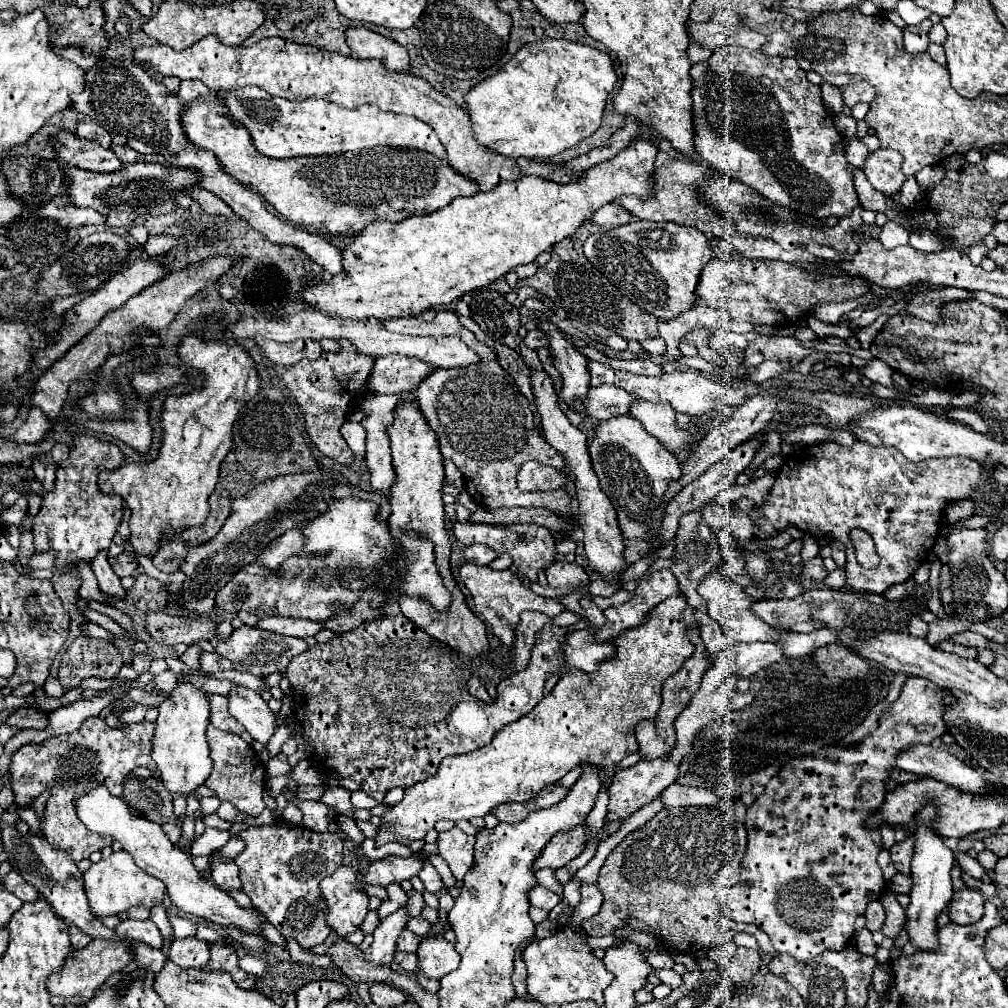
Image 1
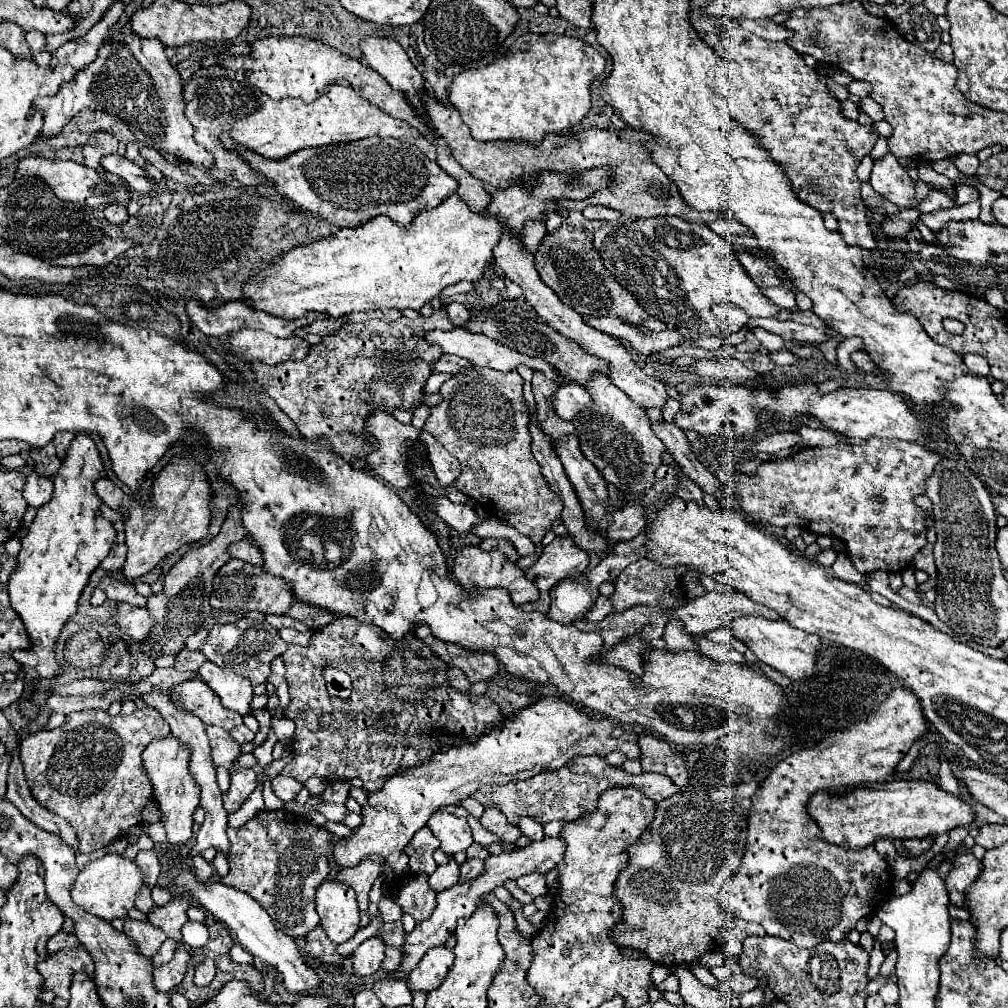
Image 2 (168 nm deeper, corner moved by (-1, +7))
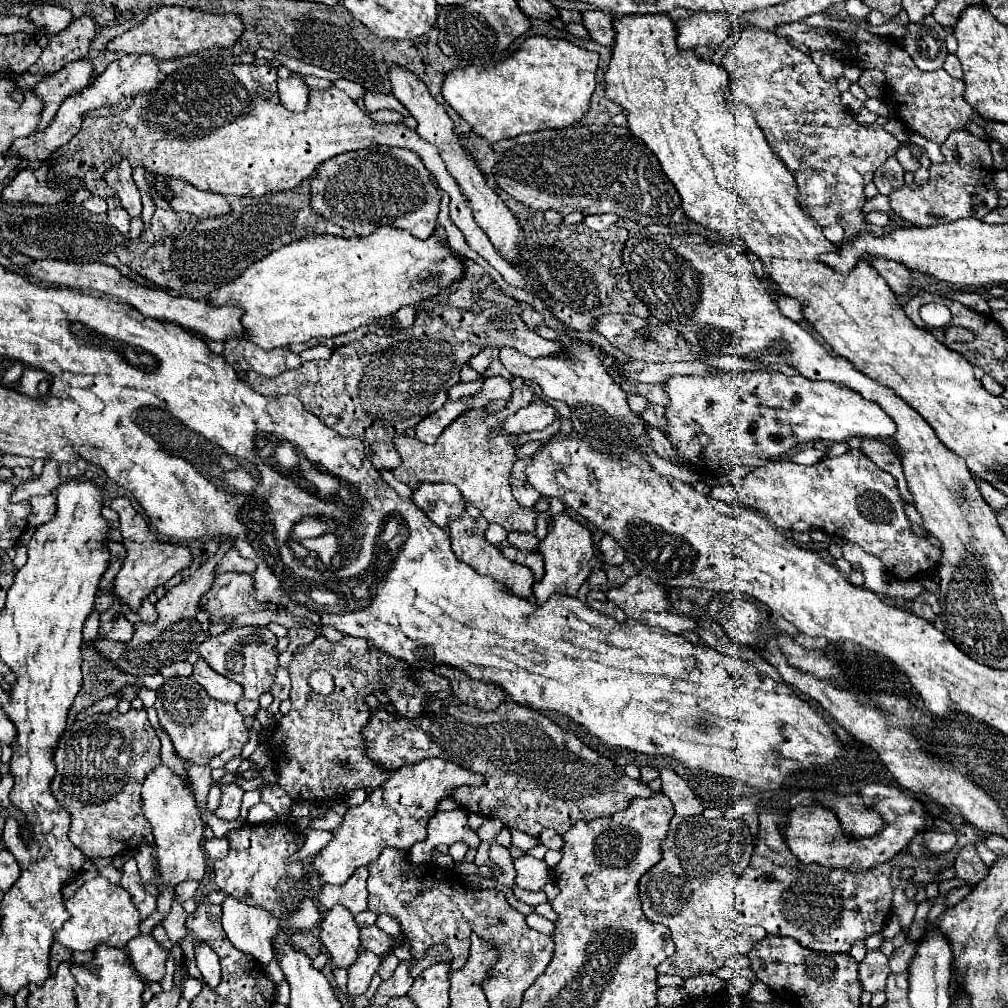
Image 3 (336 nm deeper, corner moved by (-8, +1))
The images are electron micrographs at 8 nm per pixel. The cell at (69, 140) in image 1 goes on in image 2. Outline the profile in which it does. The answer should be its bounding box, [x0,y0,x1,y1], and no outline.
[100,153,154,191]

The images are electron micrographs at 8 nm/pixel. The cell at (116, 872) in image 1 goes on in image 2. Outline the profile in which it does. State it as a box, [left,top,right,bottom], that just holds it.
[72,853,144,921]

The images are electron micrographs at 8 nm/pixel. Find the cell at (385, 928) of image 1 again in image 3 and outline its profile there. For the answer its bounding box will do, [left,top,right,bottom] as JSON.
[349,951,379,995]

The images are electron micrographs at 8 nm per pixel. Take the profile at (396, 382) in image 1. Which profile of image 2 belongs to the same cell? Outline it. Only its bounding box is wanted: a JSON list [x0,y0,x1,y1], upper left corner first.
[432,355,472,373]

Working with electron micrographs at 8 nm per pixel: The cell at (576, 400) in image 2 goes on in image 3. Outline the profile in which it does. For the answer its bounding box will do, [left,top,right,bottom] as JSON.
[489,403,557,437]

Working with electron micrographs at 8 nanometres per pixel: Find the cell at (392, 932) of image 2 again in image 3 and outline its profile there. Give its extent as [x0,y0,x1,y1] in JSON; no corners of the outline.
[359,925,391,955]

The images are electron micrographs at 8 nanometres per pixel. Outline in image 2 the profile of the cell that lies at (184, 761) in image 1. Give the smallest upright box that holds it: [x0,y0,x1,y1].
[142,735,200,845]

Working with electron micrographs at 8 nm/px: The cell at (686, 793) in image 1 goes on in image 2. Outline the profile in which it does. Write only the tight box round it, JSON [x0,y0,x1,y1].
[474,755,682,825]

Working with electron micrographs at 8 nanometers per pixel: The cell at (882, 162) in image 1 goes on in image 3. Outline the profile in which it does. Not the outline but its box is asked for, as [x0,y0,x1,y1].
[889,131,999,225]

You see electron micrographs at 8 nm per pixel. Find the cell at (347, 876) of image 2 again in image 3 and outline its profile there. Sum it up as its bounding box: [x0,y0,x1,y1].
[317,867,367,915]

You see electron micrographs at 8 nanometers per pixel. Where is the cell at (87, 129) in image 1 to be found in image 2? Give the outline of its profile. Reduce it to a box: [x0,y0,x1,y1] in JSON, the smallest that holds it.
[82,131,118,171]

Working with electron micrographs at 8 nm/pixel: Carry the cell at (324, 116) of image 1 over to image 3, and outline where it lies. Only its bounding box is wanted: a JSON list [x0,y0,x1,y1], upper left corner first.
[47,57,595,331]

